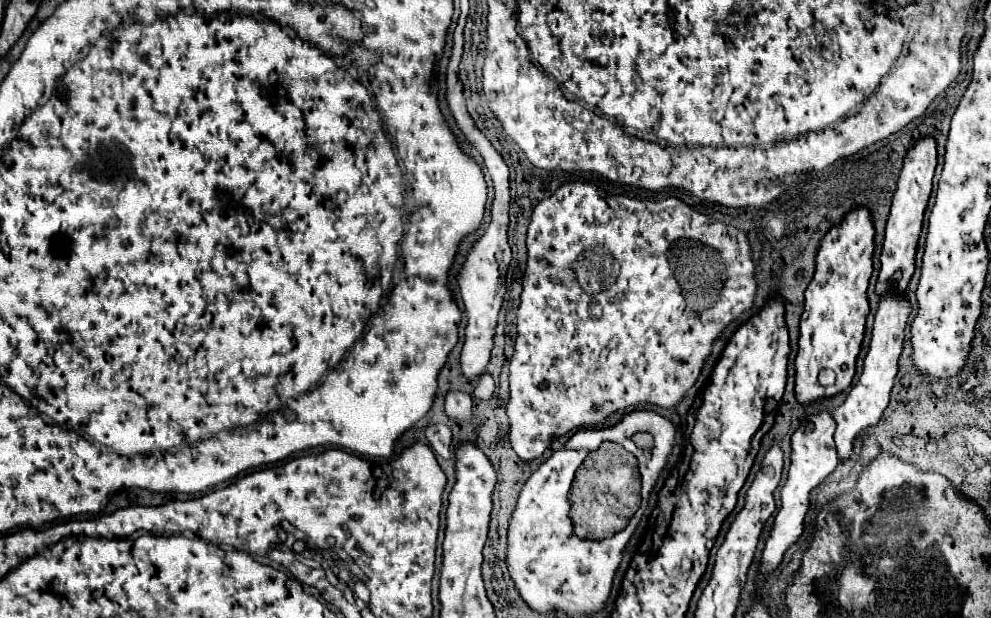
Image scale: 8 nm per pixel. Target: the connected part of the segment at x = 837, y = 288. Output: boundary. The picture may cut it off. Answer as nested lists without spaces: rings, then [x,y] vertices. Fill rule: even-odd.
[[[866,207],[850,211],[844,221],[822,239],[816,273],[806,289],[806,305],[800,321],[800,339],[796,355],[796,399],[802,405],[830,399],[850,387],[856,367],[856,357],[864,339],[864,325],[868,317],[868,279],[872,275],[874,253],[874,225]],[[832,369],[836,383],[824,387],[818,383],[818,373]]]

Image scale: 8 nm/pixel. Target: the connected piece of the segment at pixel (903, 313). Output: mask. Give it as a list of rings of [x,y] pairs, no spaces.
[[[882,297],[880,299],[880,307],[876,313],[876,321],[874,321],[874,331],[872,331],[872,343],[870,343],[870,351],[864,359],[864,371],[860,381],[856,383],[856,387],[852,387],[848,399],[842,403],[842,407],[838,407],[832,417],[836,421],[836,431],[834,431],[834,443],[836,443],[836,451],[838,451],[838,459],[840,461],[848,461],[852,457],[852,449],[854,449],[854,439],[868,427],[876,425],[884,413],[884,409],[888,407],[890,401],[890,391],[894,387],[894,377],[898,373],[898,359],[902,355],[902,345],[904,345],[904,327],[910,315],[910,301],[908,297],[902,297],[902,301],[898,301],[898,297]]]

